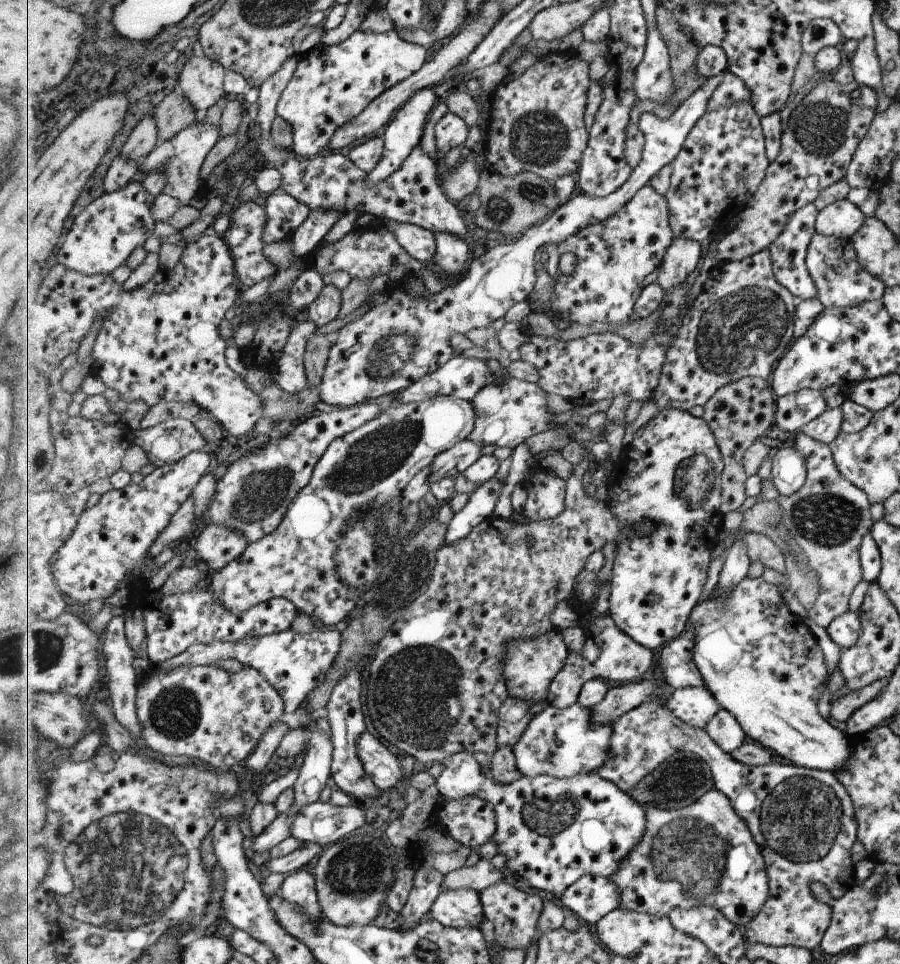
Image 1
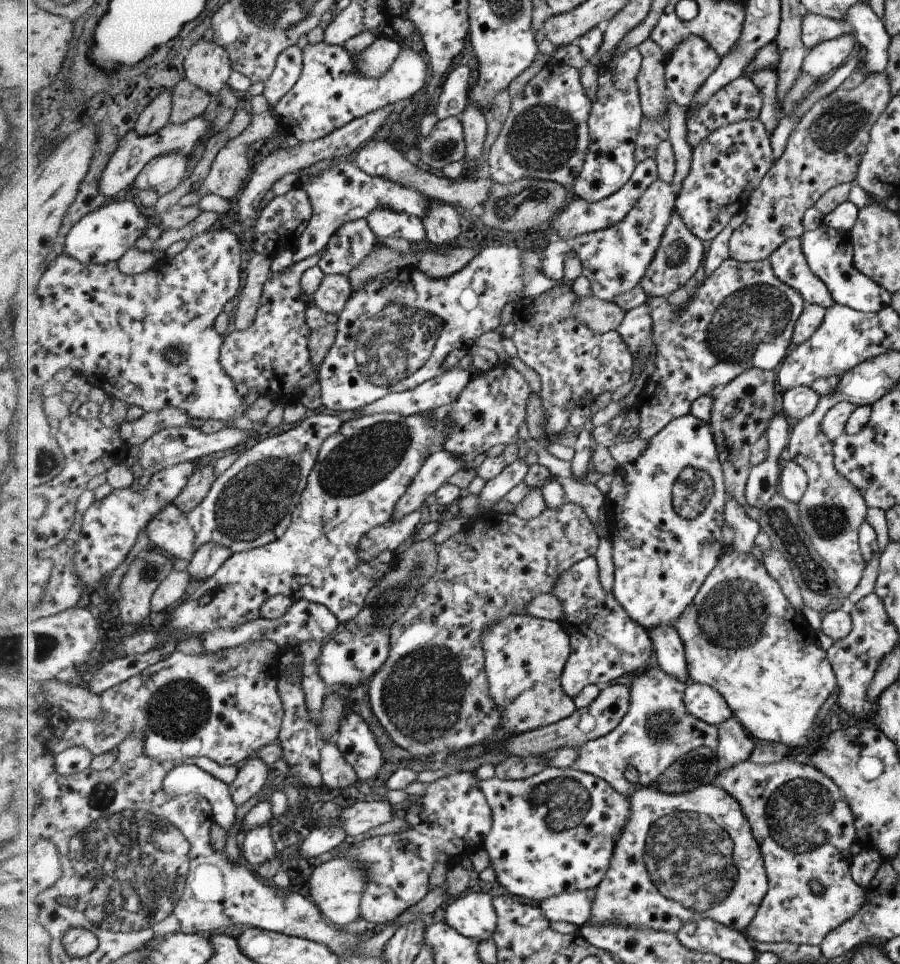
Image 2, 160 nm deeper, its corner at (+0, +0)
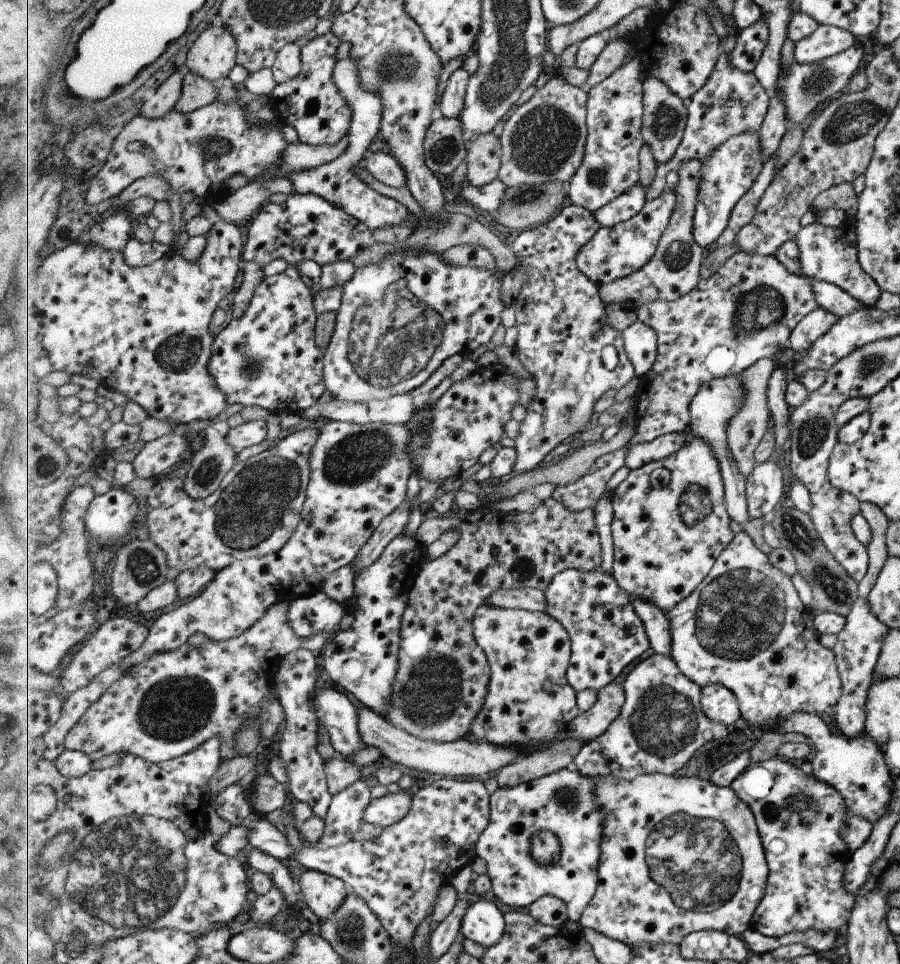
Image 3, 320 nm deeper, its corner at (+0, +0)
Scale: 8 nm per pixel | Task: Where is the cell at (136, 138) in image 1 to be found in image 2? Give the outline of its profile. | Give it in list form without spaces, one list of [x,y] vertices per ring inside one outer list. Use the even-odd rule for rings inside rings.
[[[173,88],[164,90],[144,108],[134,126],[140,135],[152,135],[159,132],[170,122],[173,95]]]

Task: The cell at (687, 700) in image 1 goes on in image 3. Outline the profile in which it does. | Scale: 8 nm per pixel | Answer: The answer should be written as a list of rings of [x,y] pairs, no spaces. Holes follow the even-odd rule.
[[[710,684],[702,689],[704,711],[714,721],[731,726],[742,717],[740,700],[730,688],[720,684]]]

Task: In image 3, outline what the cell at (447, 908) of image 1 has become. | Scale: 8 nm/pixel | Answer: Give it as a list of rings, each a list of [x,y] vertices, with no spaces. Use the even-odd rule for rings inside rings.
[[[482,898],[472,899],[462,924],[462,937],[488,948],[499,943],[506,930],[505,915],[495,902],[487,902]]]

